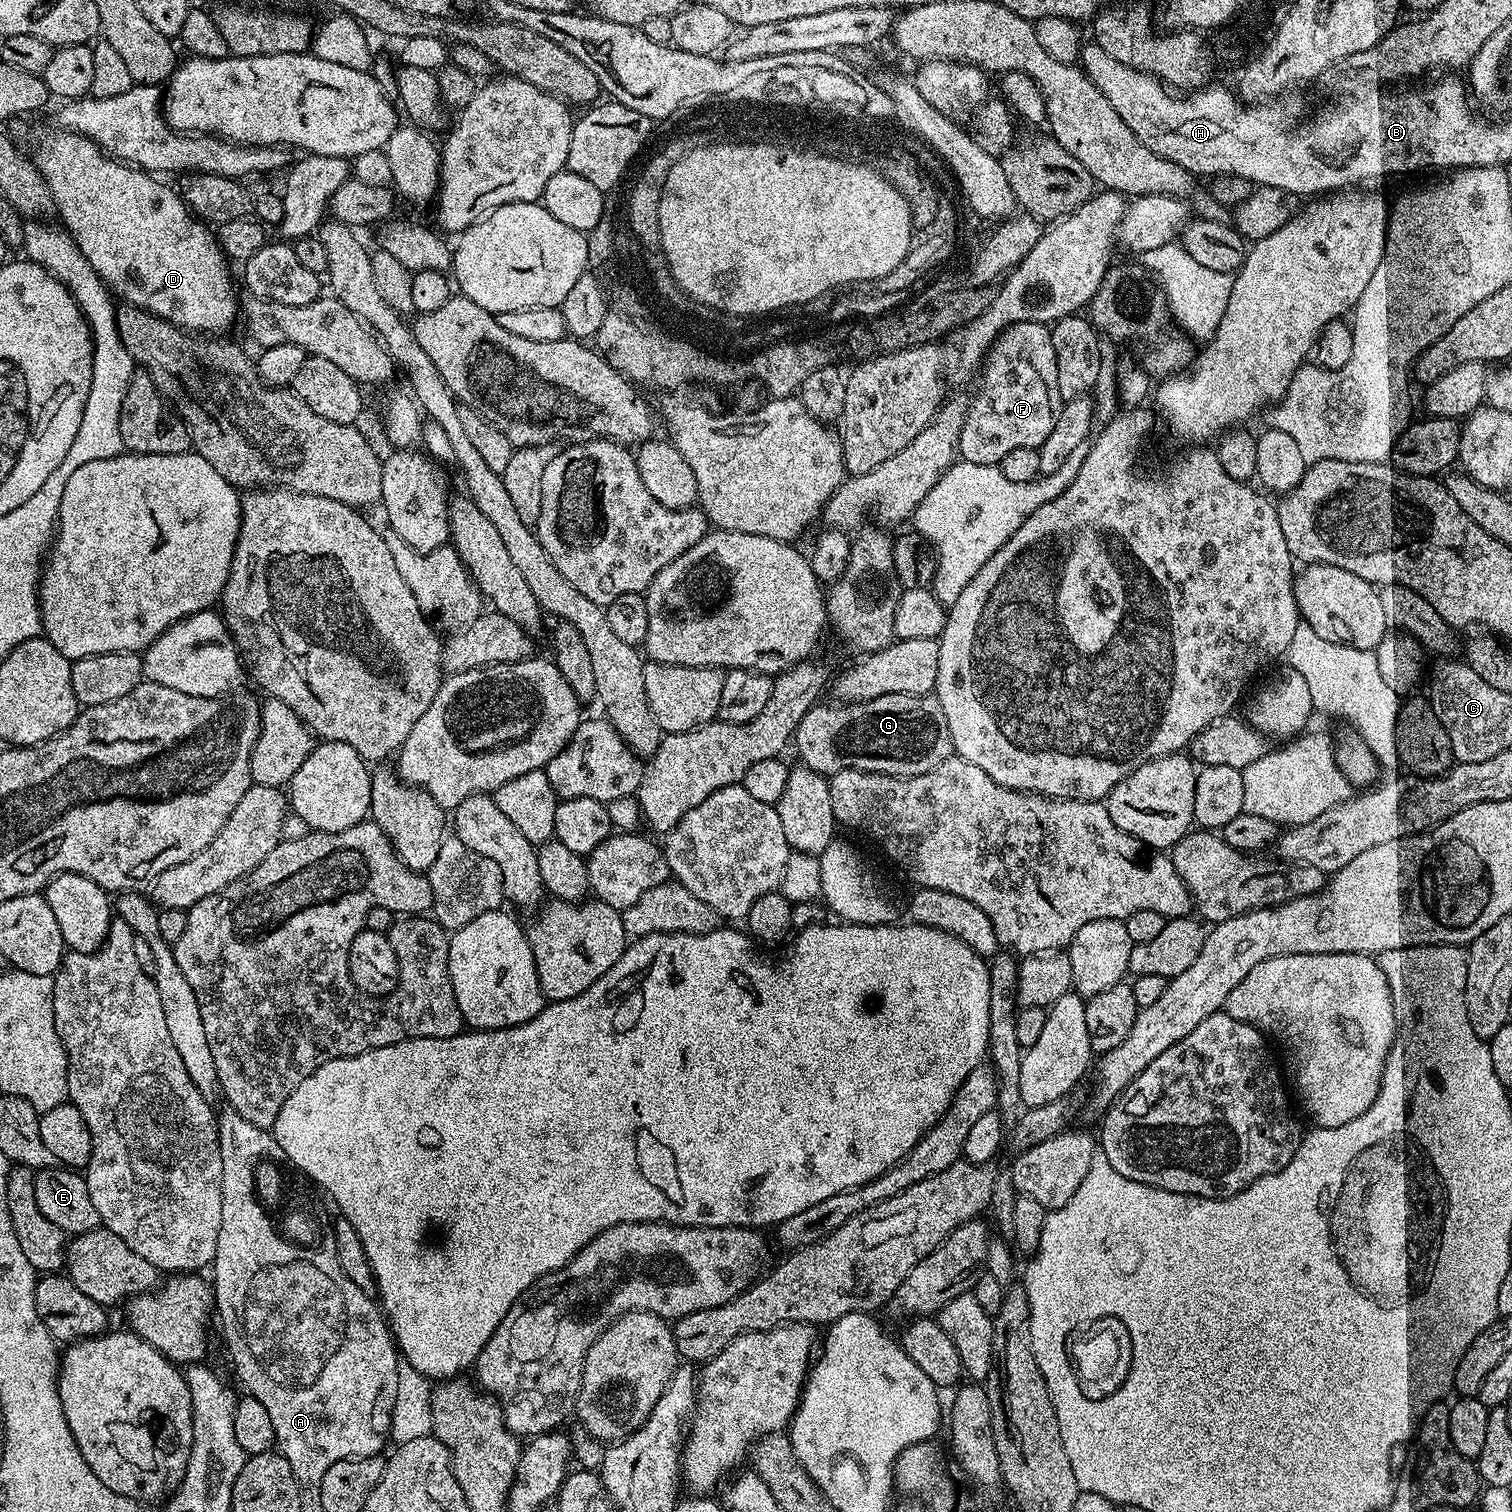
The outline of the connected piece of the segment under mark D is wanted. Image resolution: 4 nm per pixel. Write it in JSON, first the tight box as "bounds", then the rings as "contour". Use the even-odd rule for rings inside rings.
{"bounds":[34,130,238,334],"contour":[[[55,130],[56,132],[48,132],[36,144],[36,156],[34,155],[34,163],[36,168],[44,175],[46,186],[52,195],[55,215],[60,215],[59,223],[63,225],[69,236],[78,246],[78,250],[82,250],[82,254],[86,258],[86,262],[90,262],[90,266],[98,273],[100,279],[109,285],[111,291],[117,297],[120,296],[125,305],[133,308],[141,308],[143,312],[154,314],[163,320],[169,320],[175,328],[182,328],[186,332],[193,334],[224,334],[232,323],[238,320],[238,295],[232,289],[232,280],[228,277],[229,261],[224,255],[224,251],[220,249],[217,237],[214,235],[213,229],[209,225],[199,221],[195,216],[190,214],[190,209],[184,203],[184,197],[175,187],[167,188],[163,184],[163,179],[157,178],[153,173],[144,171],[130,164],[125,164],[108,155],[104,149],[99,148],[87,136],[80,136],[77,132],[69,132],[67,130]]]}

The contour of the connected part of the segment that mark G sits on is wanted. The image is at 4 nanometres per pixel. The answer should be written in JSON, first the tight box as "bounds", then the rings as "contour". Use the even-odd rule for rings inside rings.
{"bounds":[794,694,953,778],"contour":[[[886,694],[882,698],[874,698],[867,700],[864,704],[848,704],[847,706],[836,706],[840,708],[820,708],[821,706],[813,706],[802,718],[802,722],[796,727],[794,737],[794,748],[796,744],[796,752],[800,755],[799,760],[805,767],[815,772],[822,773],[823,776],[831,778],[838,770],[846,770],[847,768],[857,768],[863,772],[881,772],[887,776],[917,776],[918,774],[926,774],[930,770],[934,770],[934,766],[938,766],[953,755],[952,743],[950,742],[950,730],[946,726],[946,714],[942,714],[942,706],[938,702],[935,694],[926,696],[915,696],[914,694]]]}

